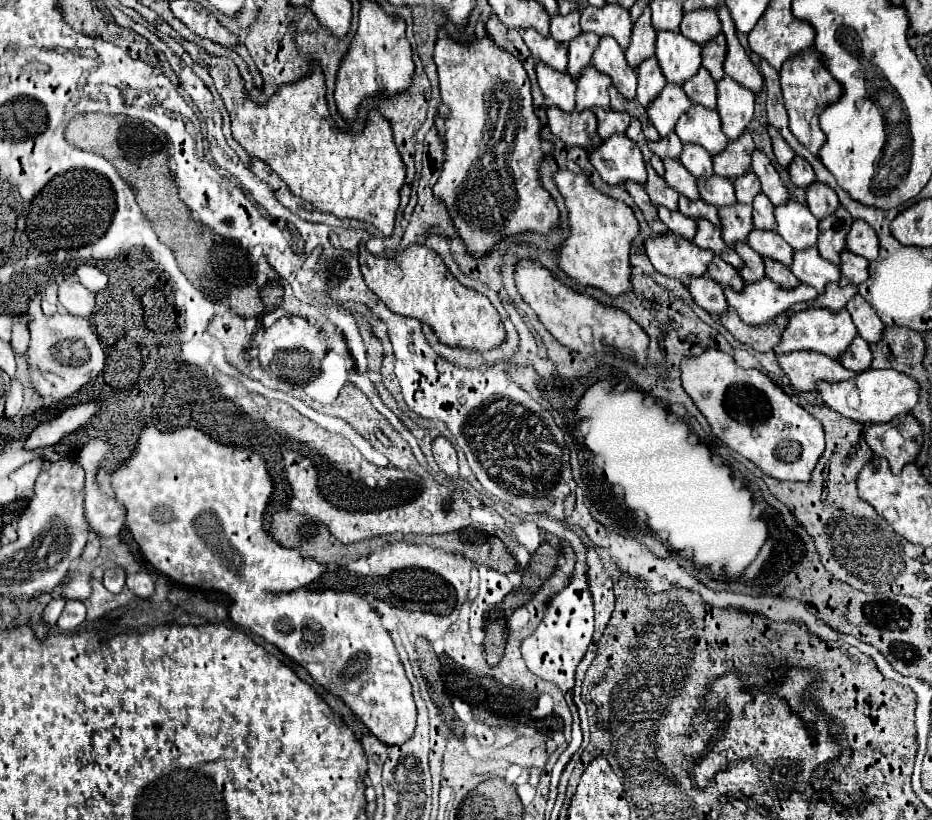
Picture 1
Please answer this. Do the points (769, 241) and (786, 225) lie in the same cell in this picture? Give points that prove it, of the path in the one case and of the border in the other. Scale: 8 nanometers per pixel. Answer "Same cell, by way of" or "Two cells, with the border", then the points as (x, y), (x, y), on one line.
Two cells, with the border (775, 230), (783, 237), (783, 240), (785, 240), (785, 242), (787, 242), (787, 244), (791, 246), (791, 248), (794, 251)

